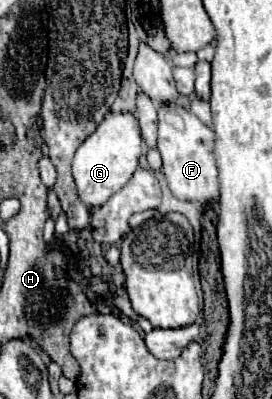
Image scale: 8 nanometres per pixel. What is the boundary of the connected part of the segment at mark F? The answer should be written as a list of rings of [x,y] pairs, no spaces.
[[[177,102],[159,104],[159,134],[157,148],[163,158],[163,174],[175,198],[179,200],[195,200],[199,204],[217,202],[219,198],[219,182],[217,182],[217,164],[213,156],[213,140],[215,134],[197,116],[185,110]]]

